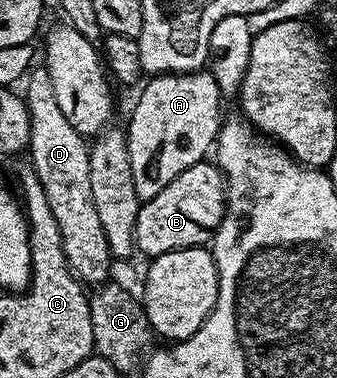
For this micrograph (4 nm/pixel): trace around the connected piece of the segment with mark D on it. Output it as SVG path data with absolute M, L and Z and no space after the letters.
M39 67L27 81L28 77L24 82L23 96L29 108L29 118L33 120L28 147L28 152L33 153L31 168L39 183L43 183L47 203L51 203L51 215L55 215L59 223L59 235L70 269L86 286L96 287L110 276L109 264L114 264L115 258L109 249L107 234L103 231L103 223L99 220L99 211L95 211L91 195L89 145L86 138L75 131L71 123L67 123L63 111L59 111L48 70Z

